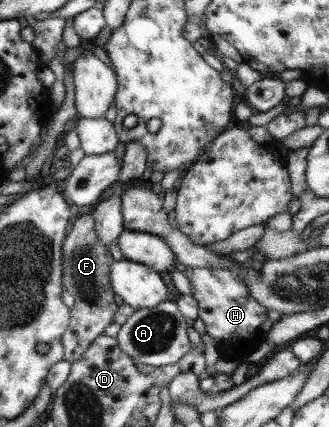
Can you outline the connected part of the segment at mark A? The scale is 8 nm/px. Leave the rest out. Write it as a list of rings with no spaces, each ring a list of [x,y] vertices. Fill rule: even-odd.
[[[162,301],[152,308],[133,309],[133,313],[120,325],[115,337],[118,348],[133,362],[159,367],[174,364],[192,346],[187,337],[190,322],[177,311],[174,301]]]

